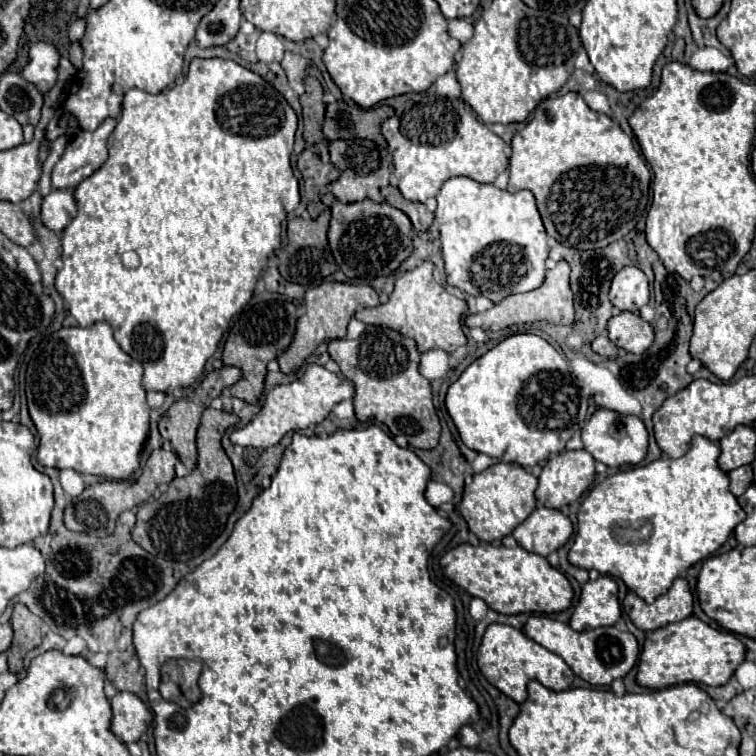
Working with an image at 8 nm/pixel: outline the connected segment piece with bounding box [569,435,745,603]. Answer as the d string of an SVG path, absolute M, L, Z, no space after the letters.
M697 435L687 455L679 459L657 459L643 467L633 467L607 477L591 489L579 509L575 543L569 561L583 569L597 569L601 575L613 575L635 591L647 603L667 593L677 575L691 565L713 555L745 519L745 511L729 491L729 477L719 467L719 445Z

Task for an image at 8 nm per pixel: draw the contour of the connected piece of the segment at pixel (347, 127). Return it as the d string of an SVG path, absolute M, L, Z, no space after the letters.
M343 97L341 101L335 101L327 105L325 123L323 123L323 135L327 141L335 139L369 139L385 147L385 139L381 135L381 123L391 117L393 109L377 105L373 109L361 109L355 105L349 97Z

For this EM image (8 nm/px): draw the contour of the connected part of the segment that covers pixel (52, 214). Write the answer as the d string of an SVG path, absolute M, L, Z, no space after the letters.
M53 189L47 197L43 197L41 221L55 233L61 233L75 215L77 203L73 197L73 189Z

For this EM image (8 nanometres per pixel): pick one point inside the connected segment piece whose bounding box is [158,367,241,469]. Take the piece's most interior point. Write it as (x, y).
(179, 425)

